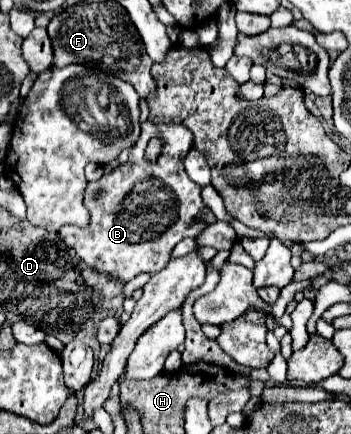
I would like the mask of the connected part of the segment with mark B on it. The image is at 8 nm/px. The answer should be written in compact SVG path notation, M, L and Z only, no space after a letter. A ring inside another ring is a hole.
M145 124L145 128L141 128L141 136L137 138L137 142L131 146L131 154L129 160L125 164L119 164L111 174L103 174L103 178L99 178L97 182L89 182L85 188L85 208L89 210L89 226L79 228L79 226L61 226L59 228L59 238L63 244L67 244L69 248L73 248L77 252L77 256L95 272L105 274L109 280L115 282L129 282L139 274L157 274L161 272L167 262L169 262L169 252L175 248L175 244L179 244L185 236L193 236L197 238L209 224L205 220L199 218L199 214L205 210L205 202L201 198L201 186L197 186L193 180L189 180L189 176L185 174L183 168L183 160L185 154L191 150L191 134L189 130L185 130L185 126L177 126L177 124L169 124L169 126L151 126ZM151 136L159 136L163 140L163 150L159 156L159 162L153 166L149 164L143 154L145 154L145 146L149 142ZM145 182L145 192L143 196L129 196L131 190ZM101 190L101 196L95 198L95 194Z

